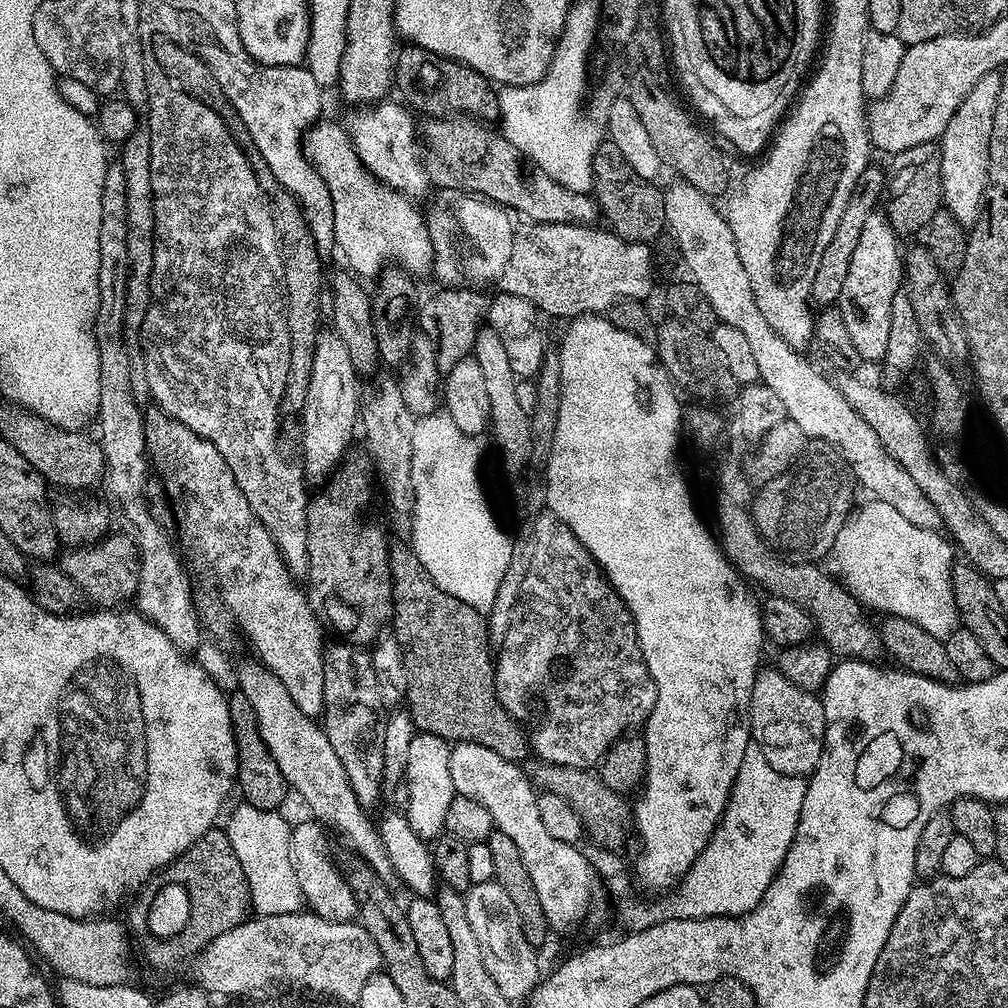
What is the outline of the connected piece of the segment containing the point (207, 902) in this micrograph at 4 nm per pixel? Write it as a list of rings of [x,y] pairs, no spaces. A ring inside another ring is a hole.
[[[224,830],[202,834],[167,869],[159,873],[160,884],[180,884],[190,894],[190,922],[184,927],[182,939],[172,938],[167,942],[152,942],[148,948],[148,962],[156,972],[172,972],[188,955],[193,955],[188,944],[209,944],[218,934],[234,930],[242,921],[249,919],[251,891],[238,855]],[[185,940],[188,944],[183,944]]]

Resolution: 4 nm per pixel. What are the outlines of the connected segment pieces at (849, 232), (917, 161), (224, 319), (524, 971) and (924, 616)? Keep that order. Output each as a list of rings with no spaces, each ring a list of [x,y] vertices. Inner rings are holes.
[[[876,166],[862,170],[854,190],[850,194],[850,202],[846,202],[846,210],[842,210],[842,218],[834,230],[834,238],[826,250],[822,250],[822,258],[818,262],[818,274],[814,274],[814,290],[812,303],[816,306],[832,306],[837,303],[842,294],[842,285],[846,282],[846,274],[850,274],[850,258],[854,258],[854,250],[858,246],[858,238],[862,234],[862,226],[872,211],[877,209],[879,202],[886,192],[886,172]]]
[[[919,144],[910,146],[910,150],[895,153],[894,160],[904,164],[896,173],[891,173],[890,187],[886,192],[886,215],[890,226],[896,232],[897,237],[912,236],[916,231],[927,229],[930,218],[934,218],[936,212],[941,211],[944,195],[942,194],[942,158],[940,157],[940,145]]]
[[[149,59],[149,62],[148,62],[148,106],[147,106],[147,109],[146,109],[146,115],[148,115],[148,121],[146,121],[146,127],[147,127],[147,129],[148,129],[148,133],[149,133],[149,134],[150,134],[150,182],[151,182],[151,183],[152,183],[152,197],[153,197],[153,198],[155,198],[155,200],[156,200],[156,201],[155,201],[155,202],[154,202],[154,230],[155,230],[155,231],[156,231],[156,241],[155,241],[155,242],[154,242],[154,260],[153,260],[153,262],[152,262],[152,277],[151,277],[151,278],[150,278],[150,290],[151,290],[151,291],[152,291],[152,302],[151,302],[151,304],[149,304],[149,305],[148,305],[148,313],[147,313],[147,314],[146,314],[146,318],[145,318],[145,319],[144,319],[144,325],[143,325],[143,326],[142,326],[142,330],[141,330],[141,331],[140,331],[140,345],[141,345],[141,346],[142,346],[142,350],[143,350],[143,351],[144,351],[144,365],[145,365],[145,366],[146,366],[146,373],[148,373],[148,374],[149,374],[149,386],[150,386],[150,390],[151,390],[151,391],[152,391],[152,395],[151,395],[151,399],[152,399],[152,400],[153,400],[153,401],[154,401],[154,404],[155,404],[155,407],[158,407],[158,408],[161,408],[161,410],[163,410],[163,412],[165,412],[165,413],[166,413],[166,414],[167,414],[167,416],[169,416],[169,417],[170,417],[170,419],[172,419],[172,420],[177,420],[177,421],[178,421],[178,422],[182,422],[182,426],[186,426],[186,427],[187,427],[187,428],[189,428],[189,429],[190,429],[190,430],[194,430],[194,434],[198,434],[198,435],[199,435],[199,436],[201,436],[201,437],[202,437],[202,438],[206,438],[206,439],[207,439],[207,440],[209,440],[209,441],[210,441],[210,443],[211,443],[211,444],[212,444],[212,445],[214,445],[214,446],[215,446],[215,448],[216,448],[216,449],[217,449],[217,450],[218,450],[218,454],[222,454],[222,458],[226,458],[226,466],[230,466],[230,470],[231,470],[231,471],[232,471],[232,473],[233,473],[233,474],[234,474],[234,478],[235,478],[235,479],[236,479],[236,481],[237,481],[237,482],[238,482],[238,486],[239,486],[239,487],[240,487],[240,489],[241,489],[241,490],[242,490],[242,494],[243,494],[243,495],[244,495],[244,497],[245,497],[245,498],[246,498],[246,502],[250,502],[250,510],[254,510],[254,514],[255,514],[255,515],[256,515],[256,516],[257,516],[257,518],[258,518],[258,519],[260,519],[260,521],[261,521],[261,522],[262,522],[262,526],[266,526],[266,530],[267,530],[267,531],[268,531],[268,533],[269,533],[269,534],[270,534],[270,538],[274,538],[274,542],[275,542],[275,543],[276,543],[276,549],[277,549],[277,550],[279,550],[279,551],[280,551],[280,556],[281,556],[281,558],[283,558],[283,559],[284,559],[284,565],[285,565],[285,566],[287,566],[287,567],[288,567],[288,570],[289,570],[289,572],[291,572],[291,573],[292,573],[292,575],[293,575],[293,577],[296,577],[296,578],[304,578],[304,577],[307,577],[307,575],[308,575],[308,547],[307,547],[307,546],[306,546],[306,510],[307,510],[307,509],[308,509],[308,501],[309,501],[309,499],[310,499],[310,492],[307,492],[307,490],[306,490],[306,489],[304,489],[304,487],[306,487],[306,481],[305,481],[305,479],[304,479],[304,469],[303,469],[303,467],[301,467],[301,465],[300,465],[300,464],[299,464],[299,463],[297,463],[297,461],[296,461],[296,464],[295,464],[295,462],[294,462],[294,461],[292,461],[292,460],[287,460],[287,458],[286,458],[286,457],[284,457],[284,456],[283,456],[283,454],[282,454],[282,453],[280,453],[280,440],[279,440],[279,438],[278,438],[278,437],[276,437],[276,435],[278,435],[278,434],[279,434],[279,432],[280,432],[280,424],[279,424],[279,420],[280,420],[280,416],[281,416],[281,417],[282,417],[282,405],[283,405],[283,402],[284,402],[284,391],[285,391],[285,390],[286,390],[286,376],[287,376],[287,374],[288,374],[288,371],[289,371],[289,370],[290,370],[290,330],[289,330],[289,329],[288,329],[288,327],[287,327],[287,326],[286,326],[286,318],[287,318],[287,317],[288,317],[288,307],[287,307],[287,306],[286,306],[286,298],[285,298],[285,297],[284,297],[284,275],[283,275],[283,274],[282,274],[282,258],[281,258],[281,257],[280,257],[280,247],[279,247],[279,246],[278,246],[278,242],[277,242],[277,241],[276,241],[276,238],[266,238],[266,226],[268,226],[268,224],[266,224],[266,220],[262,220],[262,203],[260,203],[260,204],[252,204],[252,188],[246,188],[246,172],[244,172],[244,163],[246,163],[246,162],[242,162],[242,164],[240,164],[240,162],[238,162],[238,160],[240,160],[240,156],[236,156],[236,152],[232,152],[232,144],[230,144],[230,142],[206,142],[206,128],[208,128],[208,136],[210,136],[210,132],[212,132],[212,134],[216,134],[216,130],[218,130],[218,138],[220,138],[220,130],[222,130],[222,125],[224,125],[224,124],[225,124],[225,123],[226,123],[226,122],[218,122],[218,118],[219,118],[219,117],[220,117],[220,115],[219,115],[219,114],[218,114],[218,113],[216,113],[216,112],[215,112],[215,111],[214,111],[214,110],[210,110],[210,106],[206,106],[206,105],[205,105],[205,104],[203,104],[203,102],[201,102],[201,101],[200,101],[200,100],[196,100],[196,99],[195,99],[195,98],[193,98],[193,96],[191,96],[191,95],[190,95],[190,94],[186,94],[186,93],[185,93],[185,92],[184,92],[184,91],[183,91],[183,90],[182,90],[182,89],[180,89],[180,88],[179,88],[179,86],[178,86],[178,85],[176,85],[176,83],[175,83],[175,82],[173,82],[173,80],[171,80],[171,79],[170,79],[170,78],[166,78],[166,74],[165,74],[165,73],[164,73],[164,71],[163,71],[163,70],[162,70],[162,66],[158,66],[158,62],[157,62],[157,61],[156,61],[156,60],[153,60],[153,59]]]
[[[495,878],[473,884],[467,892],[463,893],[466,902],[466,918],[470,918],[470,927],[474,930],[474,935],[478,937],[478,946],[482,950],[482,962],[486,962],[486,971],[490,978],[494,978],[494,983],[506,998],[513,1002],[531,997],[538,981],[541,979],[540,960],[537,949],[533,948],[530,942],[526,942],[526,934],[522,934],[522,922],[518,922],[518,910],[514,910],[514,902],[502,890],[502,886]]]
[[[875,498],[869,499],[868,502],[869,504],[864,504],[861,508],[859,505],[849,515],[842,530],[838,530],[838,538],[834,538],[830,560],[836,563],[835,575],[867,609],[877,608],[880,614],[906,618],[922,626],[926,634],[932,634],[934,638],[944,641],[958,627],[952,589],[953,545],[937,530],[914,526],[909,519],[902,518],[889,503]]]

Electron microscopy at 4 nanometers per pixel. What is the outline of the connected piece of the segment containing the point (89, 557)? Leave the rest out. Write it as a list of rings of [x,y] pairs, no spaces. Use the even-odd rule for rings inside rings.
[[[109,534],[91,546],[72,548],[65,551],[59,560],[60,571],[74,578],[85,597],[91,603],[92,600],[96,603],[93,605],[103,606],[108,610],[127,605],[124,603],[127,600],[129,603],[135,597],[140,586],[140,551],[134,546],[132,539],[123,534]]]

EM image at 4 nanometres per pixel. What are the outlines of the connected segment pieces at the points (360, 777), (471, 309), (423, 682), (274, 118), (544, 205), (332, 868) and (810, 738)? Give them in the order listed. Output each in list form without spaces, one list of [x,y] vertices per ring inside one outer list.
[[[347,642],[329,643],[324,650],[324,710],[322,727],[334,754],[346,766],[350,786],[365,810],[380,800],[384,786],[384,743],[389,709],[384,706],[374,674],[372,653]]]
[[[444,286],[439,289],[437,296],[432,296],[428,301],[423,301],[418,312],[418,328],[425,332],[427,339],[433,348],[436,349],[436,361],[441,374],[447,374],[451,368],[458,366],[462,358],[473,355],[476,347],[476,336],[479,334],[482,325],[486,320],[486,296],[480,292],[471,292],[468,286]]]
[[[393,547],[391,554],[391,578],[392,578],[392,619],[390,628],[398,640],[402,650],[402,657],[405,659],[406,666],[406,682],[408,683],[408,693],[406,697],[406,710],[412,715],[412,721],[416,724],[420,732],[429,732],[437,735],[438,738],[447,742],[467,742],[470,744],[481,744],[490,750],[494,750],[494,754],[502,754],[502,758],[523,762],[529,759],[530,745],[528,743],[528,734],[524,731],[523,724],[517,724],[516,719],[502,706],[502,702],[496,693],[496,662],[494,659],[494,645],[488,638],[488,622],[485,613],[474,610],[474,606],[466,606],[466,602],[458,602],[458,598],[454,598],[454,594],[446,594],[446,590],[442,590],[434,582],[434,578],[430,578],[430,574],[426,573],[426,568],[422,566],[416,555],[413,554],[411,547],[404,548]]]
[[[282,66],[282,80],[280,82],[272,82],[272,88],[264,88],[264,98],[268,92],[268,100],[244,100],[244,98],[258,98],[258,86],[256,92],[238,92],[238,86],[232,86],[232,96],[228,99],[232,103],[232,110],[240,119],[240,123],[246,133],[247,139],[250,141],[251,147],[258,150],[258,154],[262,154],[262,158],[270,166],[270,170],[278,178],[280,185],[287,189],[289,194],[295,197],[300,207],[303,209],[308,228],[312,232],[312,237],[316,239],[317,245],[329,246],[335,245],[334,238],[334,212],[332,210],[332,199],[328,197],[328,185],[324,183],[323,178],[317,174],[315,168],[309,163],[304,155],[302,147],[302,137],[313,124],[321,119],[320,113],[320,84],[316,81],[316,76],[312,72],[307,72],[307,67],[293,66],[287,68]]]
[[[428,118],[422,124],[422,140],[426,152],[436,159],[436,164],[429,163],[426,171],[433,185],[441,184],[444,188],[460,188],[461,193],[475,194],[485,200],[493,200],[503,208],[513,208],[521,212],[527,220],[536,224],[581,224],[588,226],[598,216],[598,205],[591,195],[583,192],[571,192],[566,186],[554,182],[545,172],[533,171],[533,176],[524,176],[524,164],[519,150],[505,140],[499,131],[491,132],[491,127],[485,126],[475,118]]]
[[[312,818],[307,819],[293,827],[290,838],[290,859],[294,864],[303,901],[316,915],[327,920],[355,921],[358,913],[354,894],[350,890],[345,873],[339,872],[335,862],[328,857],[329,833],[325,825]]]
[[[761,667],[750,694],[748,726],[754,743],[766,754],[766,762],[787,776],[811,776],[824,749],[824,702],[816,692],[807,692],[775,667]]]

